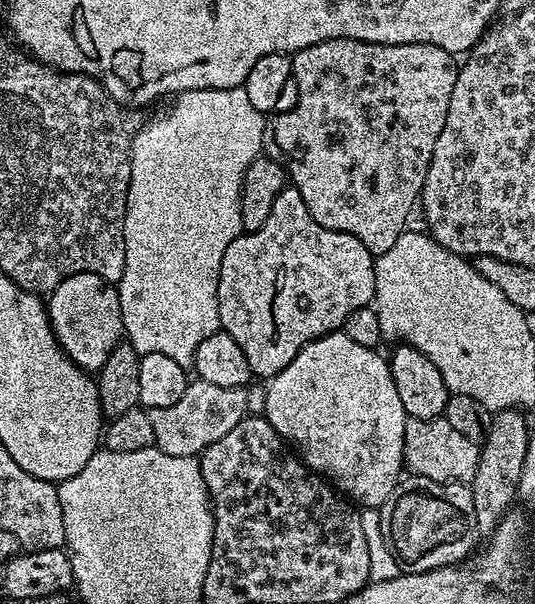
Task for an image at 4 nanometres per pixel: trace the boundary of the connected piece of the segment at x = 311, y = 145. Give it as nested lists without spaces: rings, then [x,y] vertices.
[[[329,39],[321,43],[313,43],[313,47],[299,49],[291,57],[291,76],[294,88],[299,88],[292,109],[284,108],[274,114],[270,122],[269,133],[275,136],[275,145],[279,148],[278,156],[285,166],[290,184],[297,191],[301,191],[301,199],[305,199],[305,207],[309,207],[309,215],[321,223],[321,227],[341,231],[361,239],[365,247],[373,255],[389,251],[393,243],[408,228],[407,220],[411,212],[416,212],[417,202],[420,200],[425,183],[425,175],[429,171],[429,163],[433,159],[433,147],[437,147],[437,139],[441,136],[441,127],[445,127],[445,115],[449,115],[449,99],[453,99],[453,83],[457,83],[459,65],[456,58],[449,52],[436,45],[425,43],[405,43],[404,45],[382,45],[369,43],[357,39]]]

